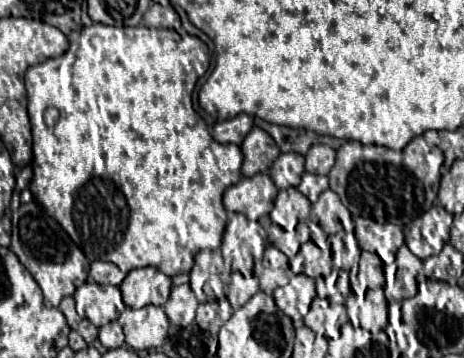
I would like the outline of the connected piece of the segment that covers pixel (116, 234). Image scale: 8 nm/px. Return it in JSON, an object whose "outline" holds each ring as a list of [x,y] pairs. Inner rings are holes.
{"outline":[[[91,24],[81,30],[77,42],[71,44],[71,48],[57,56],[49,58],[37,66],[31,66],[25,72],[25,88],[29,96],[29,120],[33,130],[33,180],[31,180],[31,194],[35,200],[45,208],[45,212],[55,218],[63,230],[71,236],[71,240],[83,250],[89,262],[103,260],[113,262],[119,266],[121,272],[129,272],[143,266],[155,266],[167,276],[175,274],[189,274],[193,266],[193,258],[199,250],[215,250],[221,246],[223,230],[227,224],[227,212],[221,204],[223,192],[241,180],[241,162],[243,154],[237,144],[219,144],[211,138],[207,124],[199,114],[193,110],[191,94],[200,77],[207,71],[209,66],[208,48],[199,38],[188,34],[181,24],[181,35],[171,29],[157,28],[127,28],[127,26],[105,26],[105,24]],[[53,106],[61,112],[57,124],[53,128],[47,128],[43,122],[43,112]]]}

